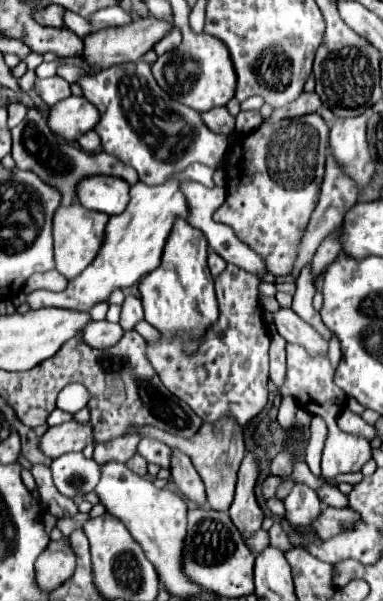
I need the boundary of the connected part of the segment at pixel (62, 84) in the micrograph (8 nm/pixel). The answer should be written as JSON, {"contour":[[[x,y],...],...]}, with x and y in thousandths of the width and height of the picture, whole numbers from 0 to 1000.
{"contour":[[[133,126],[133,130],[97,130],[91,133],[91,150],[107,160],[107,166],[123,176],[144,176],[154,166],[180,163],[185,150],[180,150],[180,136],[159,126]]]}

